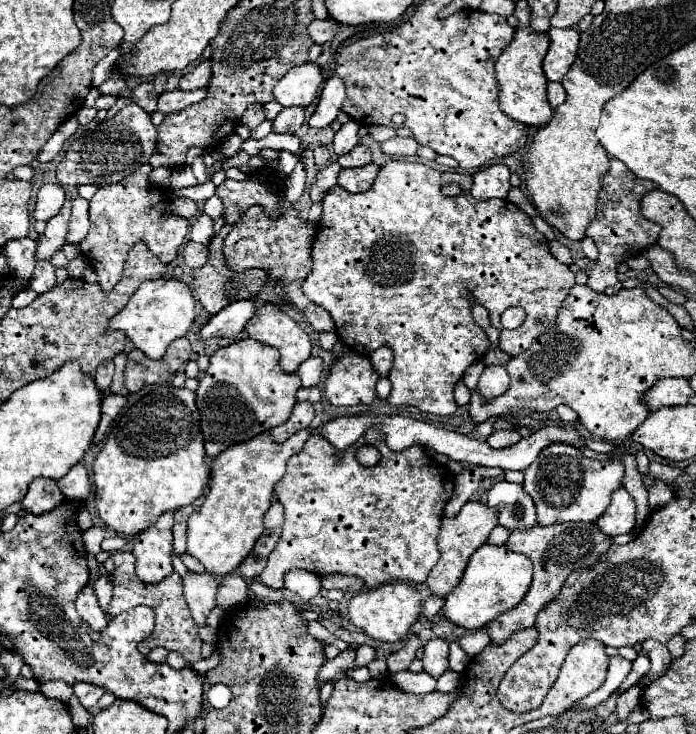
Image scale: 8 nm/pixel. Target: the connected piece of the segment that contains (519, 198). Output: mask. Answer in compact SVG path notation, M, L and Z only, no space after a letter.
M511 187L507 196L507 201L515 204L531 218L538 216L538 211L534 207L534 205L527 199L520 188Z

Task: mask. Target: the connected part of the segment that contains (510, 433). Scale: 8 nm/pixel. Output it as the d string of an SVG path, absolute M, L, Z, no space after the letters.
M503 429L503 431L495 431L487 437L487 445L491 445L493 449L503 449L503 447L511 447L519 441L519 433L513 429Z

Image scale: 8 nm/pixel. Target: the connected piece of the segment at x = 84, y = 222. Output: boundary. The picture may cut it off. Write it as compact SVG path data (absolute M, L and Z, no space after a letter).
M81 197L73 199L73 213L71 213L71 223L69 223L65 243L77 245L89 233L89 213L87 213L87 209L89 209L89 201L85 201Z

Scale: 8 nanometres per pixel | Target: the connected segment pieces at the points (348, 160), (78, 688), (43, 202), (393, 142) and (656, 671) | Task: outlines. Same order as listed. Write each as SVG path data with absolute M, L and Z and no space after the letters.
M357 145L353 151L341 155L337 163L341 167L362 167L372 162L372 154L365 145Z
M75 683L73 689L75 689L75 695L79 697L79 701L81 701L81 705L83 705L85 709L97 705L99 697L105 693L105 689L95 687L95 685L89 685L89 683Z
M43 185L37 191L33 217L37 221L49 221L59 213L59 209L63 207L63 201L65 201L65 189L61 185Z
M393 137L393 139L387 139L387 141L381 141L379 143L381 151L385 155L391 155L391 157L413 157L417 153L417 147L419 143L409 137L409 139L403 139L403 137Z
M653 639L643 641L641 647L647 651L647 655L649 655L649 659L651 659L651 669L649 669L649 673L647 673L647 679L651 681L653 677L661 675L663 669L667 669L667 665L671 663L671 655L669 655L669 651L667 651L667 647L665 647L663 643L653 641Z

